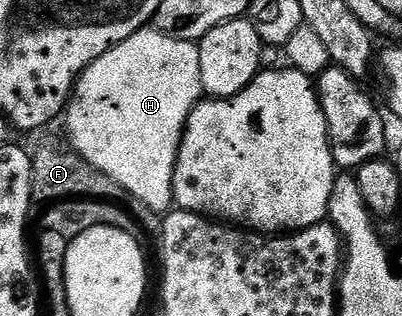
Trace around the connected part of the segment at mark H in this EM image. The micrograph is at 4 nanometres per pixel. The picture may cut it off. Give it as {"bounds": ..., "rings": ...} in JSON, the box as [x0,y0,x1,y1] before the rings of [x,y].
{"bounds":[64,25,203,213],"rings":[[[147,25],[141,31],[132,33],[132,37],[120,41],[120,45],[108,49],[108,53],[104,53],[104,57],[100,57],[91,67],[86,68],[79,75],[73,96],[68,104],[68,110],[64,115],[66,127],[70,130],[68,142],[89,163],[96,165],[96,169],[108,173],[108,177],[112,177],[112,181],[116,181],[125,191],[132,193],[132,197],[144,201],[144,205],[148,205],[148,209],[159,213],[169,212],[175,206],[174,170],[178,164],[178,150],[182,144],[182,134],[184,133],[186,122],[192,113],[192,109],[203,98],[203,95],[202,82],[200,81],[200,53],[198,52],[198,43],[188,39],[177,39],[174,35],[168,34],[167,31],[159,31],[153,26]]]}

